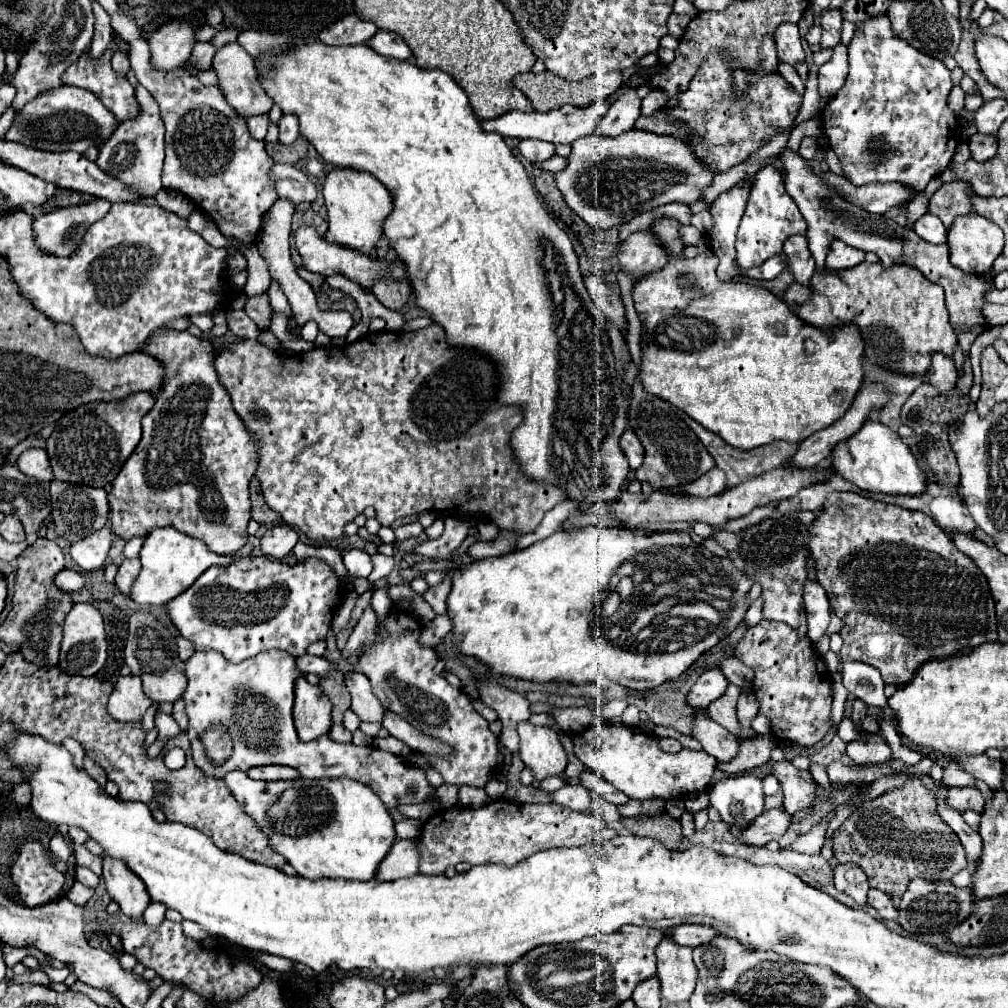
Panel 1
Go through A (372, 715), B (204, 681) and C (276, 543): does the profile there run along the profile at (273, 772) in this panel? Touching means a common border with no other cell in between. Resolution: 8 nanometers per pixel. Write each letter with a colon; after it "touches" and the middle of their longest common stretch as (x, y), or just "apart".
A: apart
B: touches (276, 764)
C: apart

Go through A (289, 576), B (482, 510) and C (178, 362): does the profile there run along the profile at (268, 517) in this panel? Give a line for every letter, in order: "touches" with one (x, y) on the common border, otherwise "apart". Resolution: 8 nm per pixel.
A: apart
B: touches (265, 500)
C: touches (249, 496)

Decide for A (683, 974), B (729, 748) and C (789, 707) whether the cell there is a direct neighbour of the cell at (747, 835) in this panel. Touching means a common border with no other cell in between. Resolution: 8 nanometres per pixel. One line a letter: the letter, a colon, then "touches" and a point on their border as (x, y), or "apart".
A: apart
B: apart
C: apart

